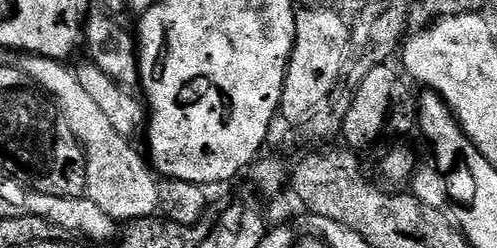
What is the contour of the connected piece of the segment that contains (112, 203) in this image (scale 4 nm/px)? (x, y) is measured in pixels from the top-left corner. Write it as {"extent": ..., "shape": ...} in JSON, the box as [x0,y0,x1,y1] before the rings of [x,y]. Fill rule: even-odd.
{"extent":[17,55,160,223],"shape":[[[23,55],[18,58],[17,67],[25,76],[35,82],[54,101],[59,112],[69,123],[69,131],[83,148],[85,155],[85,195],[105,215],[117,223],[139,221],[142,217],[155,217],[160,208],[159,184],[148,158],[134,149],[128,138],[118,133],[109,123],[108,117],[98,104],[81,87],[76,70],[70,64],[54,61],[48,57]],[[156,208],[156,211],[155,211]]]}

